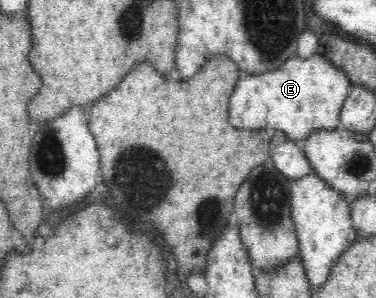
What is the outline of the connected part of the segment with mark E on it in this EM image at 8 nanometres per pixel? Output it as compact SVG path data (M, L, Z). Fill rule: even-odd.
M321 54L311 59L294 56L269 73L239 77L229 101L229 121L244 134L250 130L281 130L289 140L302 145L314 131L339 127L341 108L350 87L343 70Z

